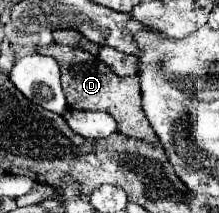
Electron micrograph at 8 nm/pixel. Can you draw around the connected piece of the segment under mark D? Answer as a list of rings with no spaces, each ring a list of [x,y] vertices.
[[[51,45],[51,47],[41,47],[37,53],[51,55],[59,61],[61,65],[61,83],[63,83],[63,93],[67,97],[67,103],[71,109],[83,109],[83,111],[105,111],[111,113],[111,117],[117,121],[117,131],[141,139],[145,143],[151,143],[153,147],[159,147],[159,139],[155,131],[151,129],[149,121],[145,119],[145,113],[141,109],[141,91],[139,91],[139,79],[137,75],[133,77],[119,77],[115,75],[103,61],[93,57],[91,53],[67,45]]]

